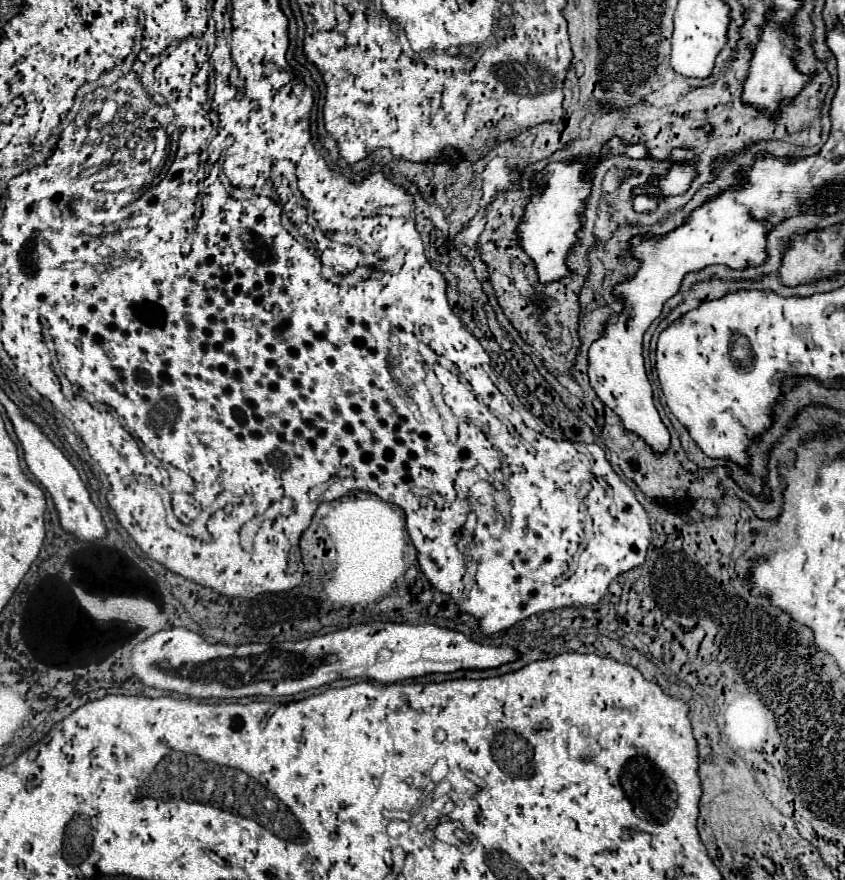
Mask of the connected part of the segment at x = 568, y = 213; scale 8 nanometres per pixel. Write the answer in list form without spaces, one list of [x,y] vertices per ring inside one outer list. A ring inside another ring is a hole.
[[[584,160],[572,162],[550,162],[542,172],[534,174],[532,196],[524,208],[518,224],[518,242],[530,260],[536,264],[540,284],[550,284],[552,280],[562,280],[572,272],[566,264],[570,250],[580,242],[578,230],[582,230],[582,214],[586,210],[586,200],[592,194],[592,178],[584,178],[592,164]]]

